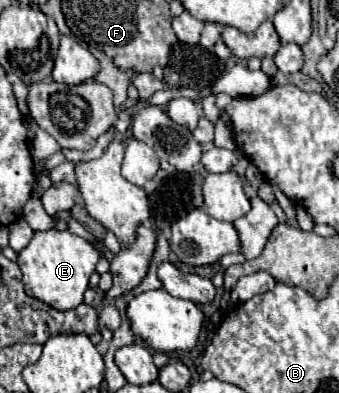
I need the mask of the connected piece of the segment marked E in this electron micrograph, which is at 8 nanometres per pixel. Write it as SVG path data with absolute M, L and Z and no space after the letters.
M37 231L31 243L17 253L17 265L23 275L25 293L57 311L69 311L83 303L83 293L89 285L91 273L99 261L99 251L79 235L69 231Z

